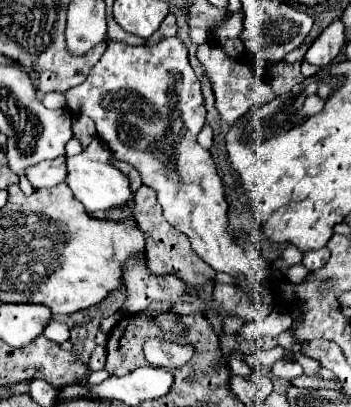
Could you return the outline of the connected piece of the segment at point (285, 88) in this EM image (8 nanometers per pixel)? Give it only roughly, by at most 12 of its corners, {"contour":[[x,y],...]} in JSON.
{"contour":[[299,62],[273,66],[269,84],[277,96],[303,82]]}

